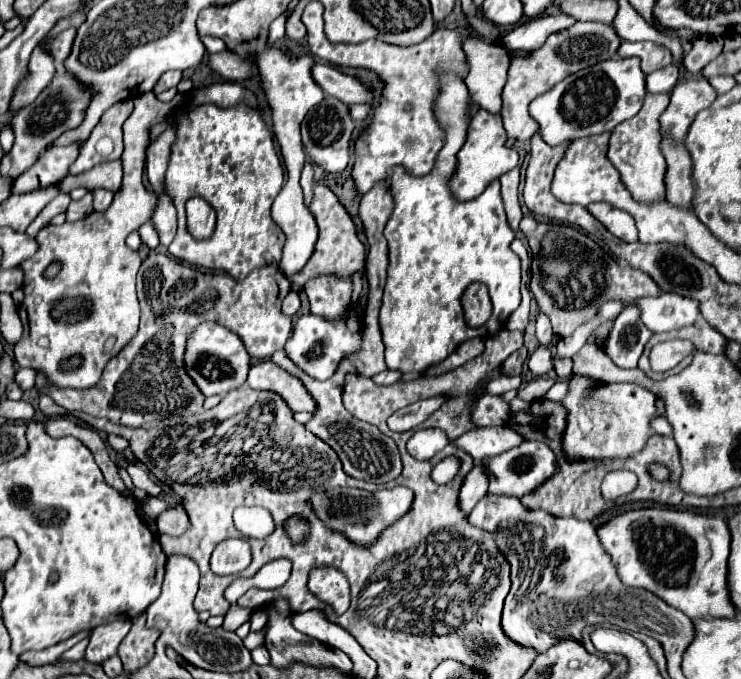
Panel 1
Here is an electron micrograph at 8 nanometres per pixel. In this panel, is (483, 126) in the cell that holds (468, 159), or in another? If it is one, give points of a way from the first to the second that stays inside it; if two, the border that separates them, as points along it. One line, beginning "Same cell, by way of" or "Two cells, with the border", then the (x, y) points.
Same cell, by way of (483, 144)

